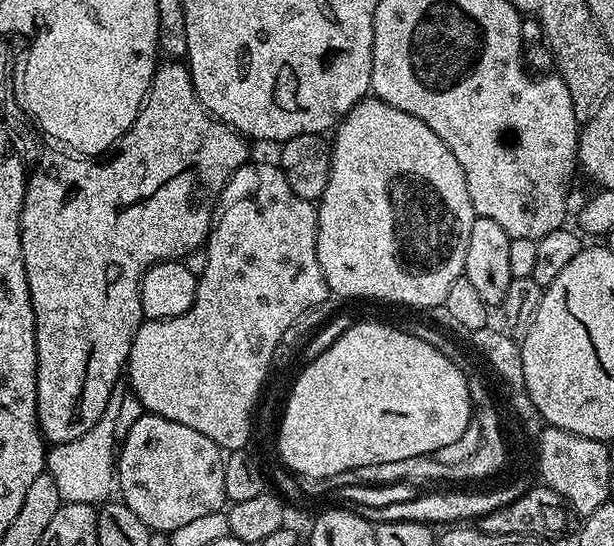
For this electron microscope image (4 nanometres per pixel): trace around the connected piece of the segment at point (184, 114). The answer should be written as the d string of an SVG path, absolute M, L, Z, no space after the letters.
M161 62L157 65L157 73L153 75L153 81L149 87L149 94L145 98L145 103L141 106L141 112L137 116L137 121L123 133L120 140L118 140L108 152L96 158L90 158L80 154L70 154L65 150L57 150L61 152L45 152L41 156L41 161L37 164L37 169L35 169L34 172L32 169L32 171L28 173L25 181L25 197L23 198L23 206L21 207L21 249L23 250L23 266L27 270L27 286L29 287L31 302L33 303L33 313L35 314L35 342L37 343L37 425L41 427L41 435L45 437L50 445L62 444L63 442L75 442L75 438L83 438L83 434L87 434L87 430L91 430L91 426L95 426L95 422L99 422L99 418L103 414L103 410L111 398L111 390L122 379L123 369L129 363L131 342L135 338L135 334L143 322L143 317L141 315L141 279L143 278L143 274L153 264L159 263L160 260L181 260L187 254L196 248L202 247L202 245L206 243L207 237L211 231L211 225L215 220L215 209L218 207L217 195L219 195L225 187L228 189L233 177L237 175L237 171L239 171L240 168L245 167L247 161L250 159L248 146L250 147L246 137L242 136L240 132L233 131L229 125L216 120L216 118L214 118L199 102L199 98L195 94L195 86L191 82L191 74L184 63Z

